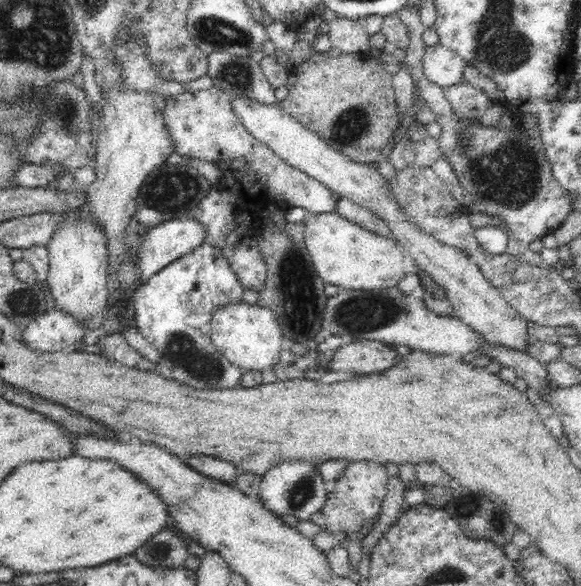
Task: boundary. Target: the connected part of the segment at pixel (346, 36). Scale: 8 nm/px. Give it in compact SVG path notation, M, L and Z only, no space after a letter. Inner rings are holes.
M337 17L334 21L328 23L330 26L327 34L330 37L332 47L340 49L343 53L361 53L371 49L370 35L363 31L357 20L345 20Z

